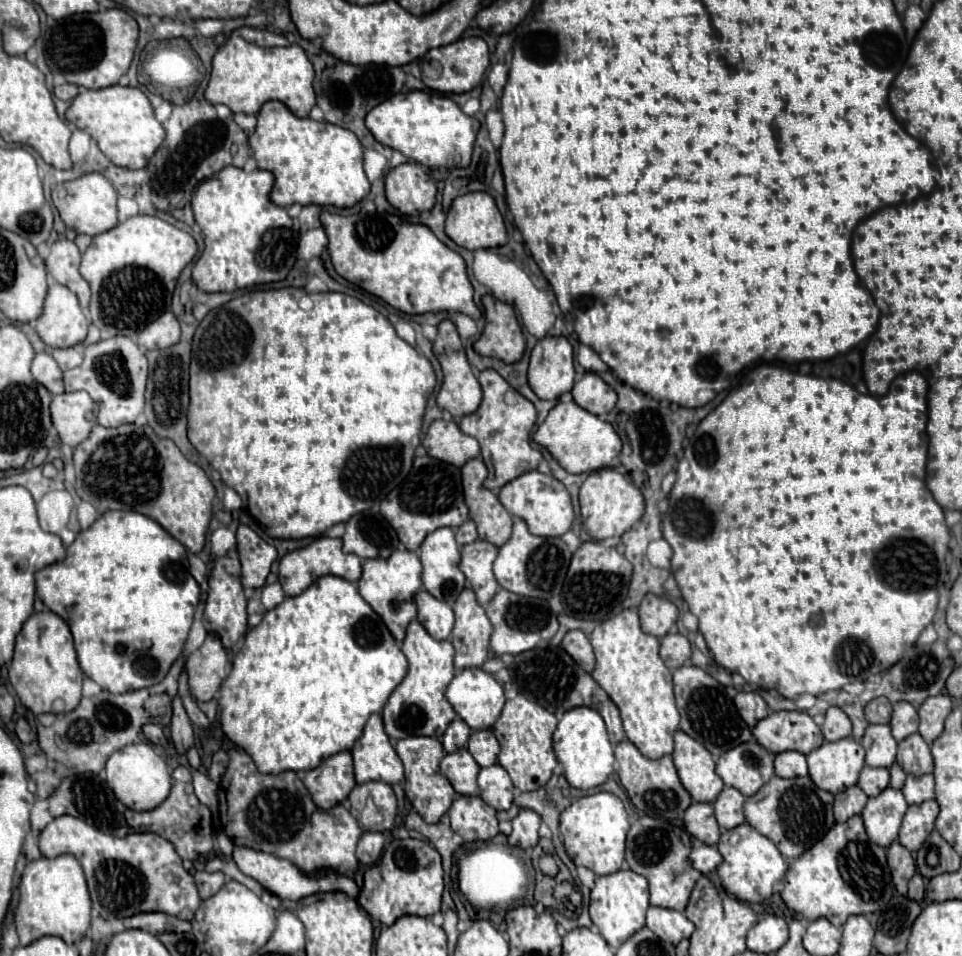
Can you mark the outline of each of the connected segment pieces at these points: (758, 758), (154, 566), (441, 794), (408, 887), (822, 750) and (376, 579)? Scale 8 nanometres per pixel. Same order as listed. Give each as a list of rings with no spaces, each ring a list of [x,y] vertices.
[[[757,741],[741,743],[717,761],[717,775],[723,783],[739,789],[745,797],[755,795],[775,773],[773,773],[773,753],[763,749]]]
[[[105,511],[89,529],[81,531],[75,537],[75,541],[67,547],[67,557],[63,559],[63,563],[53,563],[53,565],[43,567],[35,573],[35,585],[37,585],[37,597],[69,625],[73,637],[75,637],[77,659],[79,659],[79,665],[81,665],[83,673],[89,679],[93,679],[95,683],[99,683],[101,689],[111,691],[111,693],[127,693],[127,691],[133,691],[133,689],[153,687],[167,675],[171,663],[183,651],[183,645],[187,641],[187,635],[189,635],[189,629],[191,629],[191,623],[193,623],[193,615],[195,615],[195,609],[197,609],[197,603],[199,603],[199,585],[189,573],[189,561],[187,561],[185,547],[175,537],[171,537],[157,521],[145,517],[137,511]]]
[[[409,737],[409,739],[401,739],[397,745],[397,755],[403,761],[405,767],[405,795],[411,801],[411,805],[415,807],[415,811],[421,815],[421,819],[425,823],[437,823],[441,819],[443,813],[447,813],[447,809],[451,807],[453,799],[457,797],[455,789],[451,787],[451,783],[439,773],[439,763],[445,757],[443,745],[437,737]]]
[[[393,839],[385,847],[379,863],[365,871],[365,883],[357,901],[373,921],[379,921],[381,925],[393,925],[403,915],[431,917],[439,913],[441,893],[443,867],[437,849],[421,839]]]
[[[839,739],[835,743],[825,741],[821,747],[813,749],[807,755],[807,765],[809,765],[809,777],[813,779],[813,783],[817,783],[817,787],[829,793],[839,793],[857,783],[857,777],[865,765],[865,751],[853,739]]]
[[[397,549],[397,551],[393,551],[393,555],[389,559],[365,559],[363,561],[363,575],[359,579],[359,593],[371,605],[371,609],[383,619],[383,623],[387,625],[387,629],[391,631],[391,635],[397,643],[401,643],[405,639],[405,629],[407,629],[409,621],[415,619],[415,615],[417,615],[417,607],[415,607],[413,597],[419,589],[421,589],[421,563],[419,563],[417,553],[407,551],[407,549]]]

